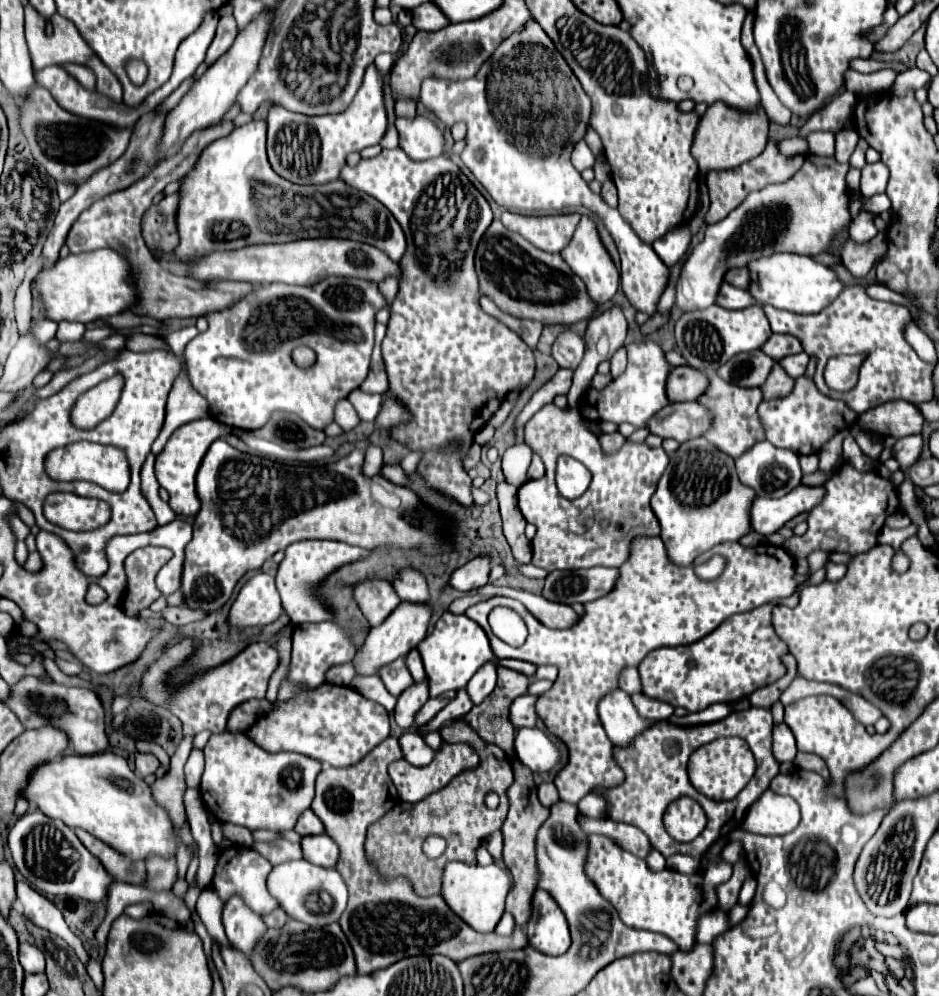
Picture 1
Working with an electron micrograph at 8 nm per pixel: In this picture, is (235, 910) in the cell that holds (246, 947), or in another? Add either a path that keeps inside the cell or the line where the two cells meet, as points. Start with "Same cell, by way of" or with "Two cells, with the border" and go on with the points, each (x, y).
Same cell, by way of (247, 928)

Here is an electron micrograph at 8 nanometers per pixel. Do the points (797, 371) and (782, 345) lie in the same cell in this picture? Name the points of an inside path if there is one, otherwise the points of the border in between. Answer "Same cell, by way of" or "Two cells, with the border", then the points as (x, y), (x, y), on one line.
Two cells, with the border (780, 363), (780, 360), (782, 360), (782, 358), (803, 351)

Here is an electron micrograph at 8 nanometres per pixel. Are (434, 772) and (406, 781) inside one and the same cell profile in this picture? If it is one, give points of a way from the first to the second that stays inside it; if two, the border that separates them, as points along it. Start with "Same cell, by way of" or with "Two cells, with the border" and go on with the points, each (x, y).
Same cell, by way of (420, 775)

